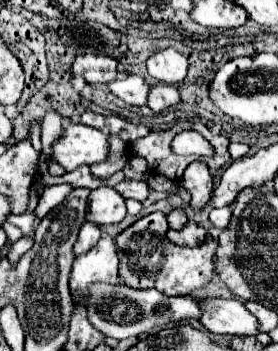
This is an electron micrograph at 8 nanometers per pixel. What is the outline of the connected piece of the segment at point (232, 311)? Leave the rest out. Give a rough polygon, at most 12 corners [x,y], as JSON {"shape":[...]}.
{"shape":[[198,299],[200,323],[214,335],[256,335],[240,299]]}

